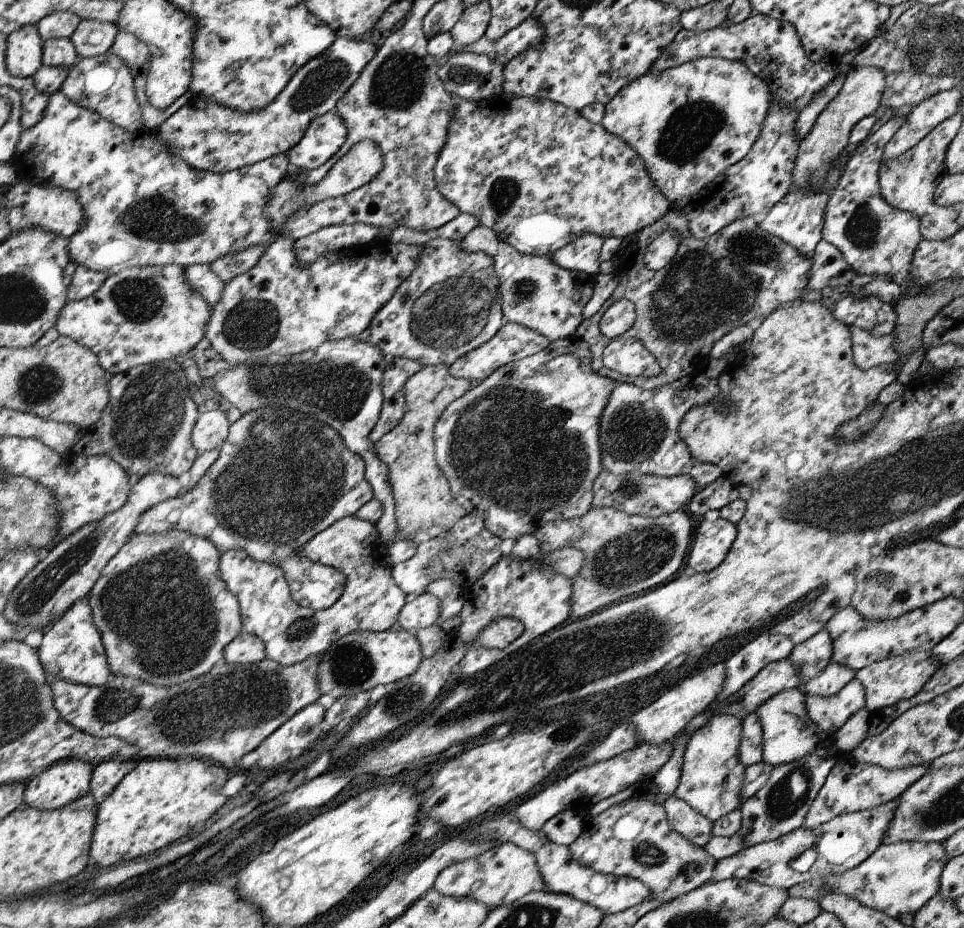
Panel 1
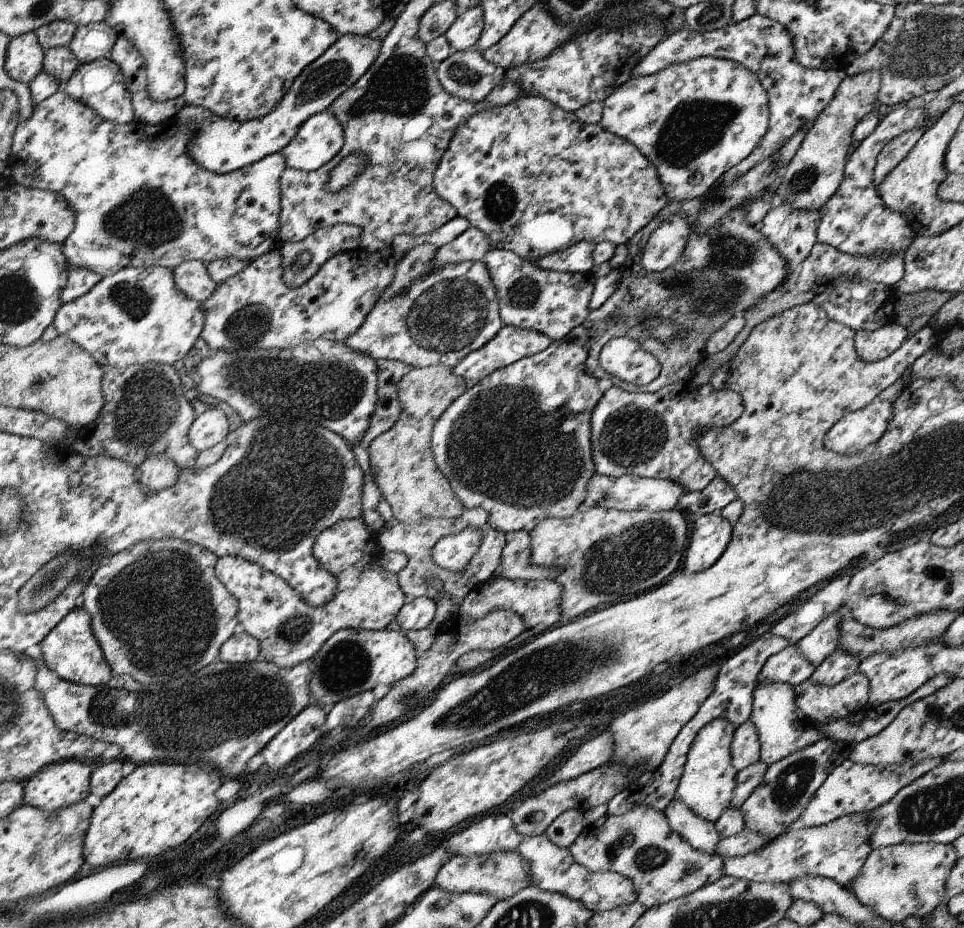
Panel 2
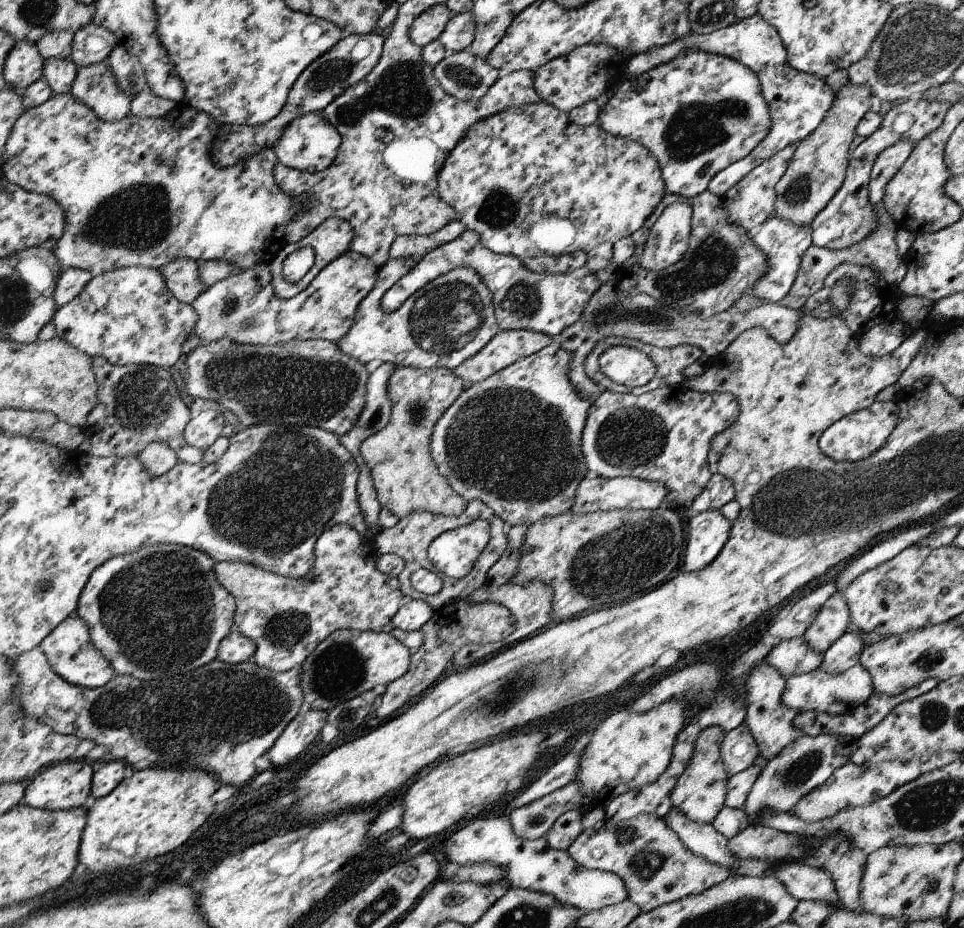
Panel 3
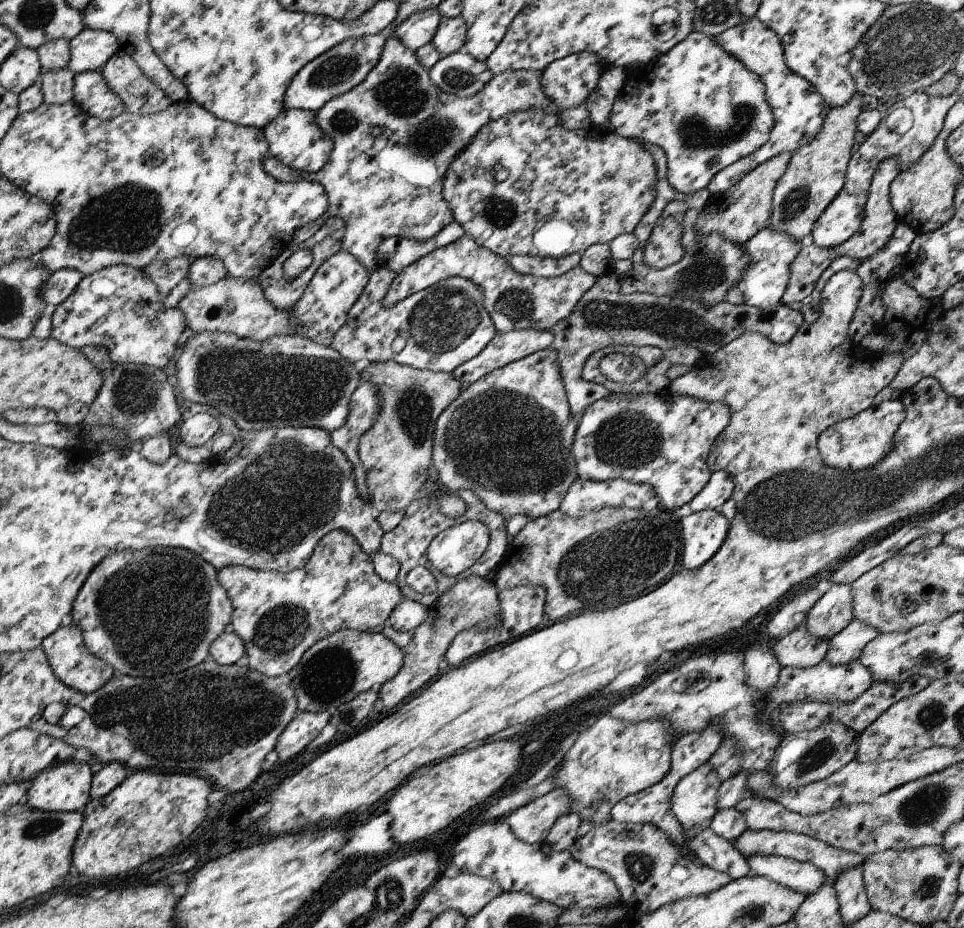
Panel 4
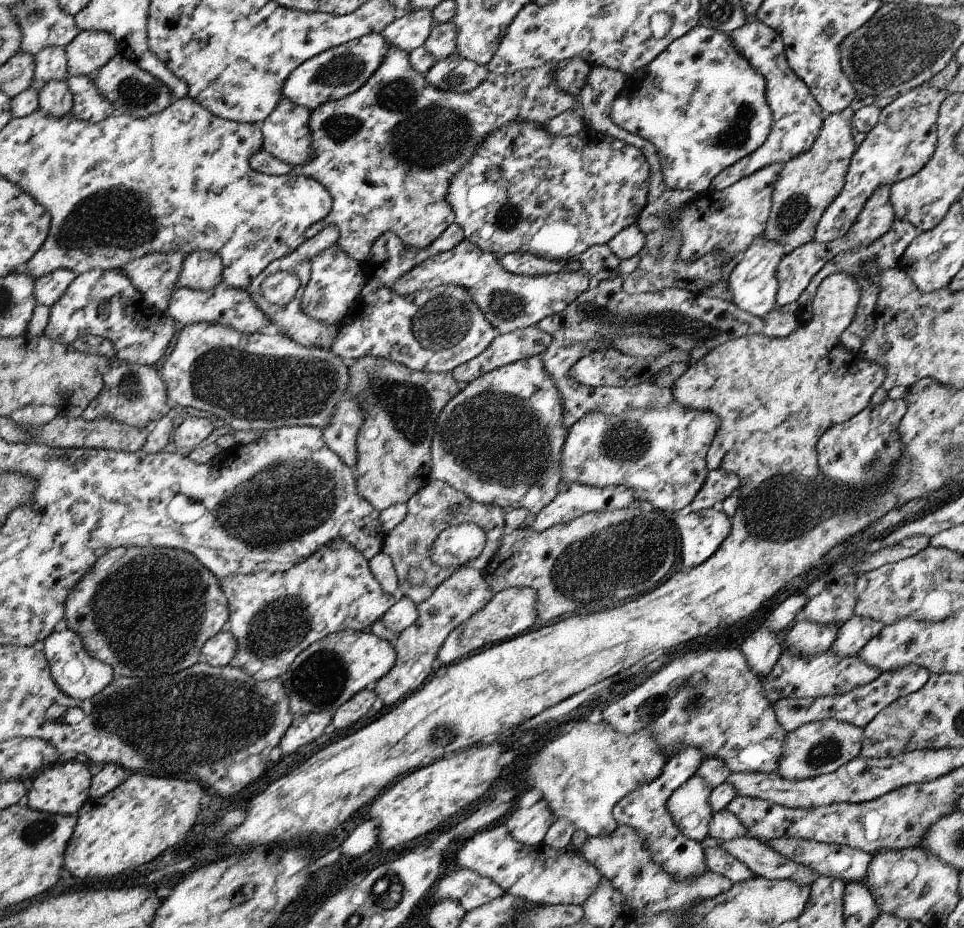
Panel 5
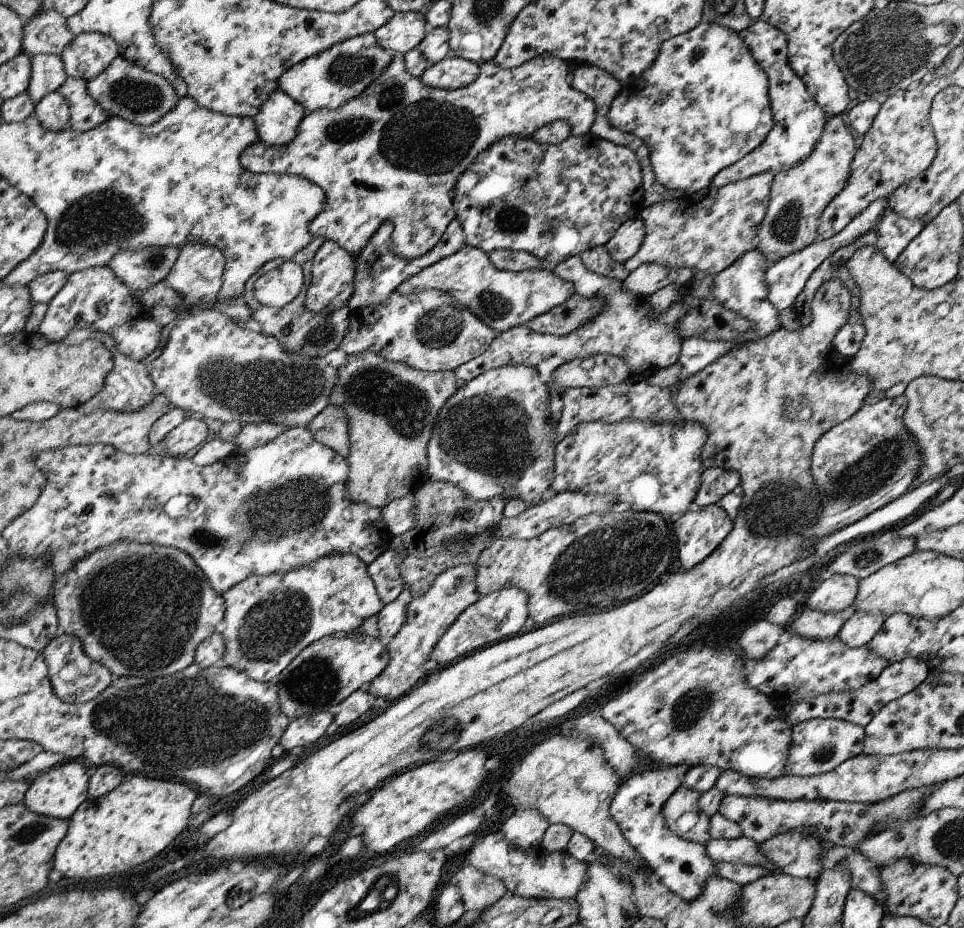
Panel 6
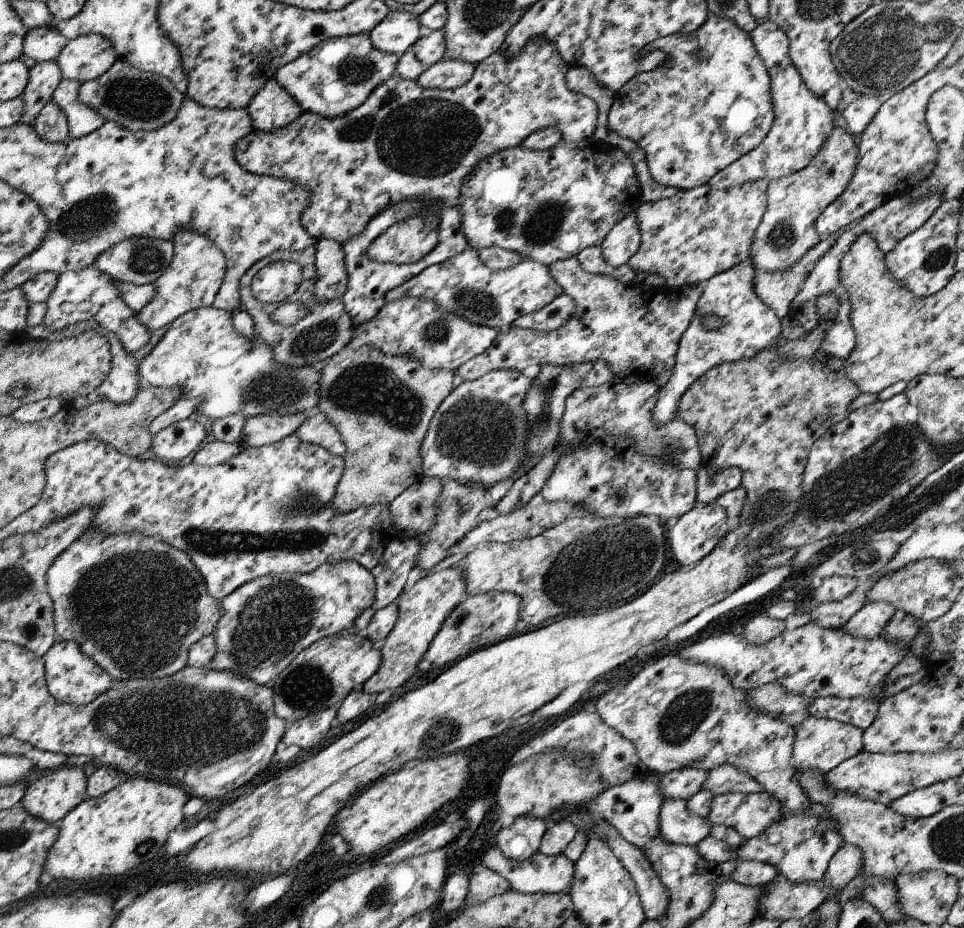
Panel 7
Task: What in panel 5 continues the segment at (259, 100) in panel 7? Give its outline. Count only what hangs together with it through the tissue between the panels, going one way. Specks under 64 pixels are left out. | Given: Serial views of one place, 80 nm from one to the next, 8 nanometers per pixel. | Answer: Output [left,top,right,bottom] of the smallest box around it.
[261,97,314,164]

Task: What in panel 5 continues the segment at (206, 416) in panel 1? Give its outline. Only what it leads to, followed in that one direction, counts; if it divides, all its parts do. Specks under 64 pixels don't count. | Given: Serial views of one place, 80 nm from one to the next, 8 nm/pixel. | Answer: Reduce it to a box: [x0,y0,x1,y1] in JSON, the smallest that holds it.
[173,415,214,448]

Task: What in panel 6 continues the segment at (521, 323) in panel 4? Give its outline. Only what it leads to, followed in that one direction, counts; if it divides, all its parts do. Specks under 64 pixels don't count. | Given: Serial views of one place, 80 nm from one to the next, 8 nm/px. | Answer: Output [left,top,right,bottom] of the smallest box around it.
[395,245,575,333]

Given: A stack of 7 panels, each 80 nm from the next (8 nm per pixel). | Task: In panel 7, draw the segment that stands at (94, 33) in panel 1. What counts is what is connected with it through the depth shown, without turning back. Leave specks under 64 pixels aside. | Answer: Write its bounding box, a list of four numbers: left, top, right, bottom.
[58,34,119,84]

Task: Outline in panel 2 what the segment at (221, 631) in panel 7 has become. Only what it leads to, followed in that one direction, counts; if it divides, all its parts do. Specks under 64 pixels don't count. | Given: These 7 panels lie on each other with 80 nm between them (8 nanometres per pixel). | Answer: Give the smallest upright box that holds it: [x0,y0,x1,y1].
[216,516,405,668]

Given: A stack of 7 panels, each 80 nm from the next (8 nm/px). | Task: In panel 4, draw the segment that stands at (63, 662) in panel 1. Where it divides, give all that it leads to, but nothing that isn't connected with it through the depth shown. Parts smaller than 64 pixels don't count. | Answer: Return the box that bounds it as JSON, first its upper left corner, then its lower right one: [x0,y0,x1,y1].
[42,621,117,694]

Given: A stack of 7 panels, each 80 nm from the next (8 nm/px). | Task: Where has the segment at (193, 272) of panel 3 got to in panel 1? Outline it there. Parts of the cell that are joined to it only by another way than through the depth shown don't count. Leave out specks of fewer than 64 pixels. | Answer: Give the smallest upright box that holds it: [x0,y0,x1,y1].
[185,264,226,306]

